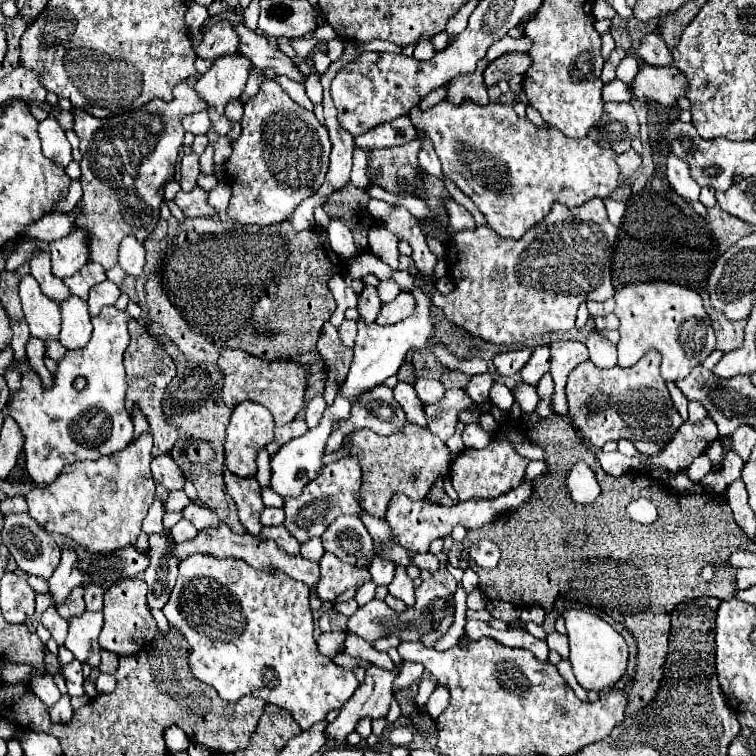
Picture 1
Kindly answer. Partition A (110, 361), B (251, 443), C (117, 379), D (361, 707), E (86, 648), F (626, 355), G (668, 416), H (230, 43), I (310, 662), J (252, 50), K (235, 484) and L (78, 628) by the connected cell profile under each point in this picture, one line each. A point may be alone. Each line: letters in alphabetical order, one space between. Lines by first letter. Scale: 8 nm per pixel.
A C
B
D
E L
F
G
H
I
J
K

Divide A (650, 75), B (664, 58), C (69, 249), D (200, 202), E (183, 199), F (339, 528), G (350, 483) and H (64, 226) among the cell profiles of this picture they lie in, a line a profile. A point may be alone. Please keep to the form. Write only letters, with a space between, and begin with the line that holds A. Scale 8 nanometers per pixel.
A
B
C
D E
F
G
H

